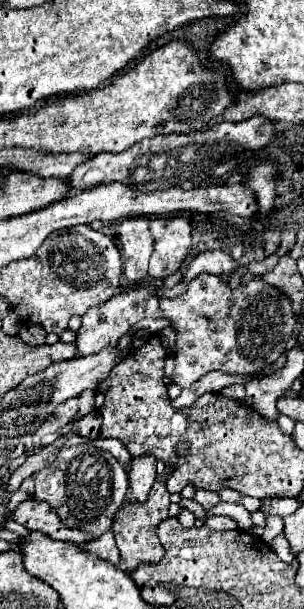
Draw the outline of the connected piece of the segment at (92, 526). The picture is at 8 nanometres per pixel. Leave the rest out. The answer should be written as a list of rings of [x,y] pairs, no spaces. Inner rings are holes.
[[[93,444],[63,448],[51,466],[33,474],[35,500],[45,500],[61,516],[69,528],[91,532],[95,538],[105,534],[115,518],[115,512],[127,498],[127,470],[109,454],[95,450]]]

